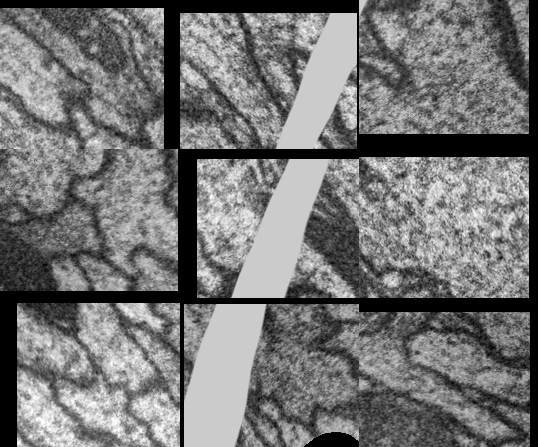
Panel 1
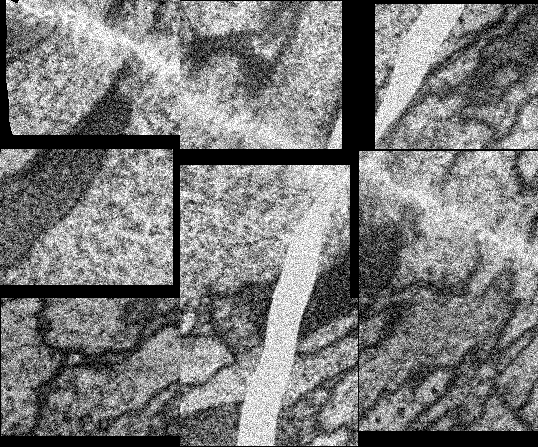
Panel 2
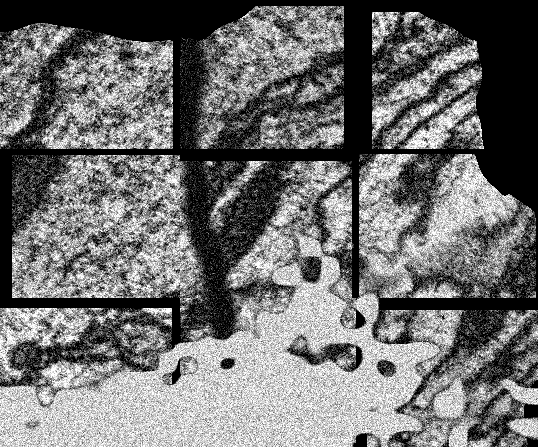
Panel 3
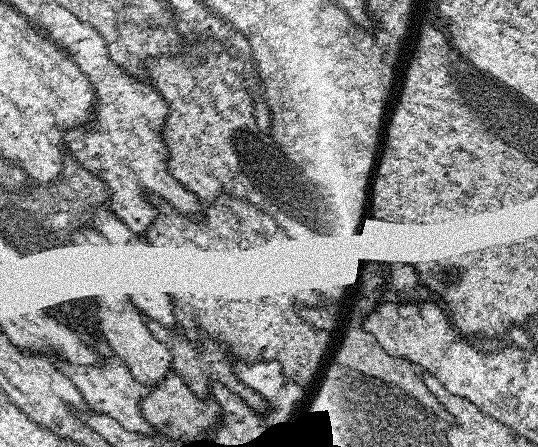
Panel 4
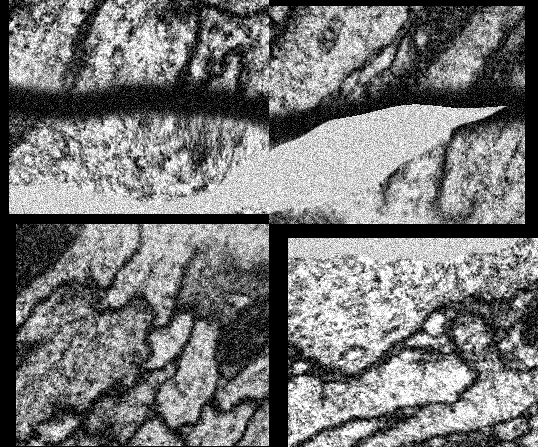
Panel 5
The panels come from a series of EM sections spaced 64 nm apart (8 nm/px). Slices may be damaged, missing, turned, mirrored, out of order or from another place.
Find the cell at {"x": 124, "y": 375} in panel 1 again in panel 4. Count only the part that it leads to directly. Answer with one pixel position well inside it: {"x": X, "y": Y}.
{"x": 149, "y": 361}

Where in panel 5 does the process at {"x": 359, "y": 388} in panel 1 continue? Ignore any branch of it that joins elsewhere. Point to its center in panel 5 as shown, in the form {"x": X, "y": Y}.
{"x": 508, "y": 431}

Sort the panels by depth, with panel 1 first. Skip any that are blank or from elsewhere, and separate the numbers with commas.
1, 5, 4, 2, 3

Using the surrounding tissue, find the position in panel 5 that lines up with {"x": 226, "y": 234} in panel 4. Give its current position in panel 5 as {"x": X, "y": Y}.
{"x": 94, "y": 309}

